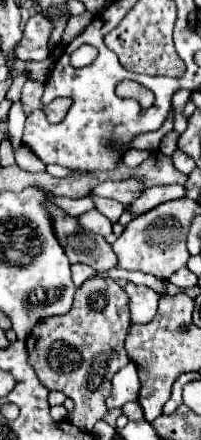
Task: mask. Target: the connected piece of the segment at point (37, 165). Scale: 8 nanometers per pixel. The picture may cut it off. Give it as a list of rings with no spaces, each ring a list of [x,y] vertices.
[[[19,149],[16,153],[16,159],[18,160],[17,165],[24,170],[30,170],[30,172],[42,172],[44,170],[44,162],[28,149]]]

